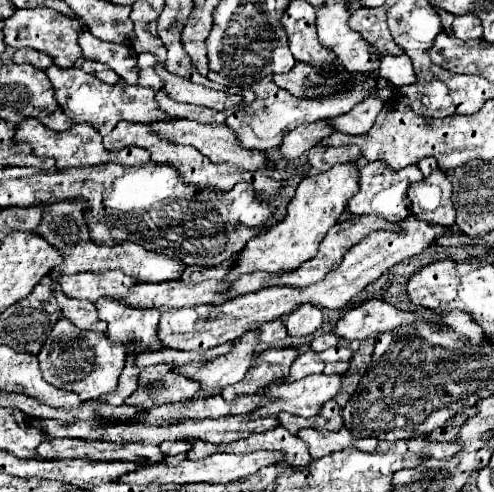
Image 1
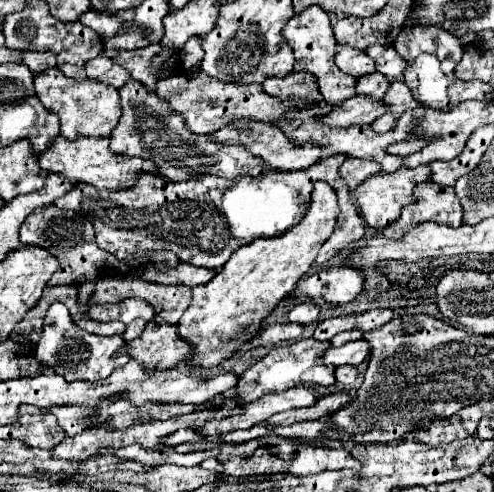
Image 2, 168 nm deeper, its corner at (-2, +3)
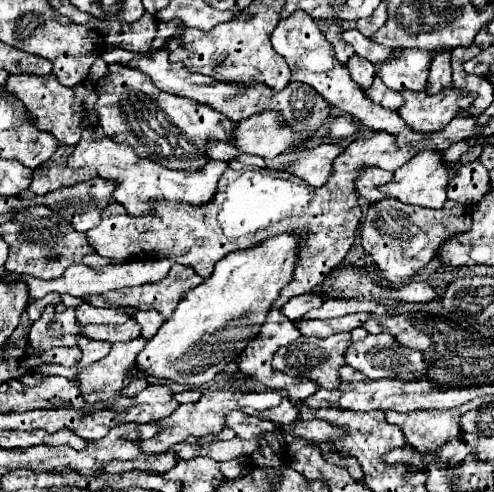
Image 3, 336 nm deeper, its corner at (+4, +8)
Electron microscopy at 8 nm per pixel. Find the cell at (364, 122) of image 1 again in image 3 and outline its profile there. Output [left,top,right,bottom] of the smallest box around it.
[398,88,478,134]

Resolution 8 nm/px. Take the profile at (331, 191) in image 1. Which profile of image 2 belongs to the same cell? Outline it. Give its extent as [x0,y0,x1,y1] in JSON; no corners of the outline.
[178,181,338,367]

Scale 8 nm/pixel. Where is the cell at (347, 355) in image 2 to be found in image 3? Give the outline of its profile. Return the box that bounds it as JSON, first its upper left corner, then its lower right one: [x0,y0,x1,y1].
[346,332,430,382]

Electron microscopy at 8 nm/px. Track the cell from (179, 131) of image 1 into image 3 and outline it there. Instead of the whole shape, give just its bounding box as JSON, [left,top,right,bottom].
[292,144,344,188]

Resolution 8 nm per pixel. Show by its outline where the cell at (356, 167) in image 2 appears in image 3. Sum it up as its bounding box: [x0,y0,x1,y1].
[356,168,394,202]

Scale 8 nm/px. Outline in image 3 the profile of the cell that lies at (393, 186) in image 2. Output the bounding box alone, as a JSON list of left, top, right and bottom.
[382,152,454,208]

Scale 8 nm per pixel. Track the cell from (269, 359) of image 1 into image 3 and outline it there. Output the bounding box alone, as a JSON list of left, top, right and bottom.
[274,334,352,390]

